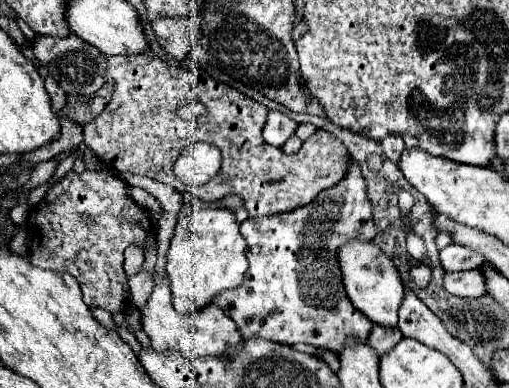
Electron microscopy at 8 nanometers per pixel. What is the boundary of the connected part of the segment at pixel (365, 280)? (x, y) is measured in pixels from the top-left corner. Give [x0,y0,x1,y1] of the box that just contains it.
[339,242,403,328]

